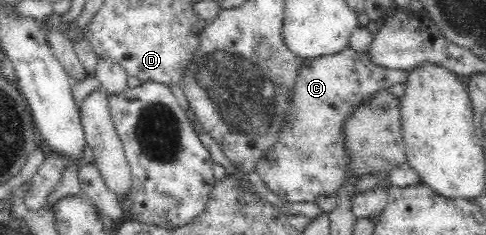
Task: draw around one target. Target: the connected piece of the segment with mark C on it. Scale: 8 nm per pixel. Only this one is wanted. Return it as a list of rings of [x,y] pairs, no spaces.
[[[351,47],[344,48],[337,54],[301,62],[288,100],[290,110],[286,112],[282,120],[274,145],[258,158],[254,168],[265,183],[265,188],[277,194],[279,198],[283,198],[287,203],[315,203],[320,196],[335,195],[341,188],[347,168],[349,168],[349,155],[343,145],[345,120],[353,114],[357,106],[361,106],[361,102],[371,100],[379,90],[403,83],[405,79],[406,71],[377,65],[371,61],[369,53],[357,52]]]

